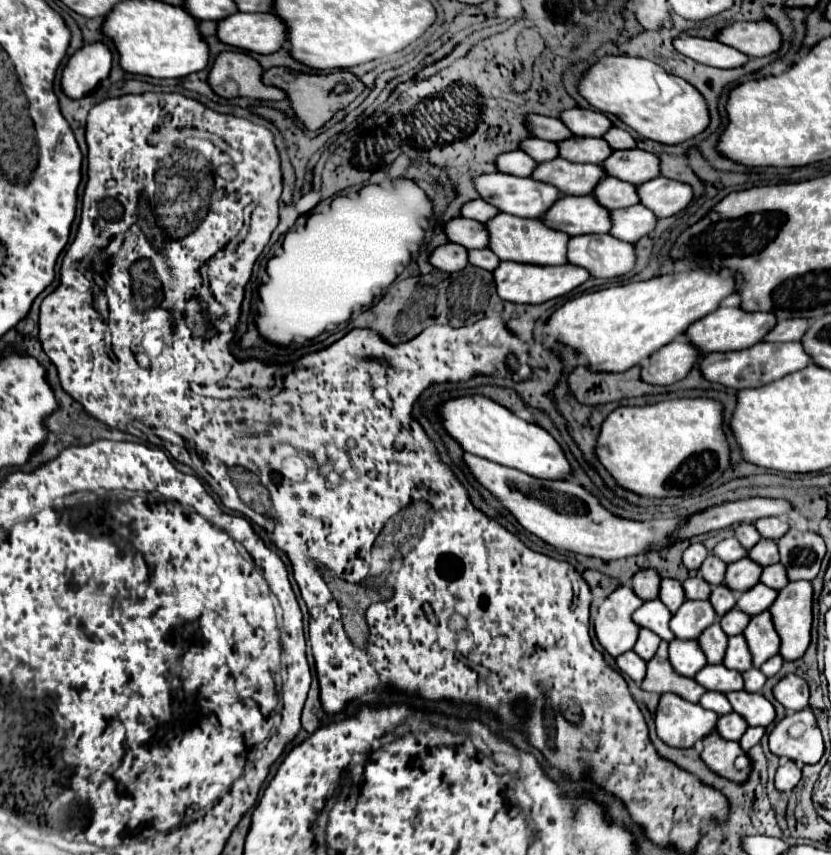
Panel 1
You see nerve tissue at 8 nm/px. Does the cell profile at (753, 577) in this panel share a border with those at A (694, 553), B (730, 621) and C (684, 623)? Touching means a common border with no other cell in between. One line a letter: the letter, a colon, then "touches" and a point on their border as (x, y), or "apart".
A: apart
B: apart
C: apart

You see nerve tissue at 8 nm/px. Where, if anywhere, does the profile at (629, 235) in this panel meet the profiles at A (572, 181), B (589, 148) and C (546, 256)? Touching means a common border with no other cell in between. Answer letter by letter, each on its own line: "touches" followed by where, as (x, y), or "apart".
A: apart
B: apart
C: apart

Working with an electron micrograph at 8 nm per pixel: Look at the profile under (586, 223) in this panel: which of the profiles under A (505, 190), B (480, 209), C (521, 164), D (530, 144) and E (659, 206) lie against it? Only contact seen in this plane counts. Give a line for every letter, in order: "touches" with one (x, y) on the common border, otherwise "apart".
A: touches (551, 206)
B: apart
C: apart
D: apart
E: apart

